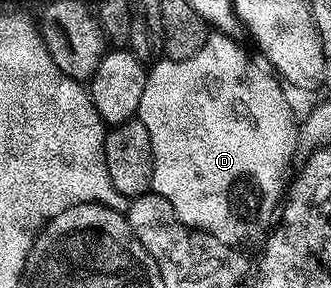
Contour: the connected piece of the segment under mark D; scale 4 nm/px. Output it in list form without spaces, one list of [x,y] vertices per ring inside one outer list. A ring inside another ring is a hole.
[[[210,32],[205,38],[203,47],[195,55],[191,55],[182,61],[170,61],[158,59],[152,62],[145,78],[143,87],[143,99],[139,99],[136,120],[147,127],[147,135],[151,135],[151,151],[153,152],[153,188],[152,192],[158,193],[175,211],[175,215],[184,225],[192,229],[201,229],[210,233],[215,239],[223,243],[237,247],[253,233],[257,225],[257,217],[269,217],[278,210],[287,193],[287,178],[290,176],[289,164],[293,156],[299,153],[299,121],[293,118],[293,109],[285,98],[286,90],[282,82],[268,68],[260,69],[243,50],[237,46],[238,42],[225,33]]]

